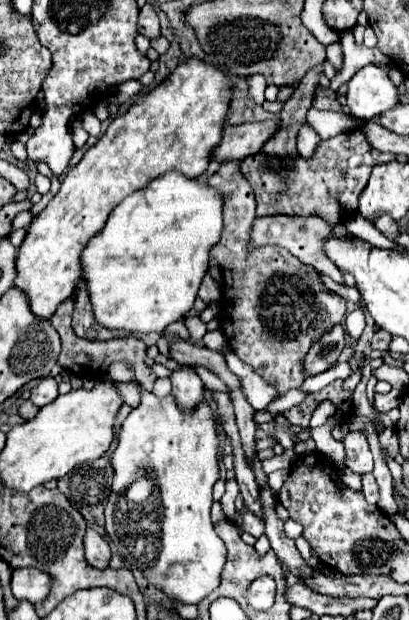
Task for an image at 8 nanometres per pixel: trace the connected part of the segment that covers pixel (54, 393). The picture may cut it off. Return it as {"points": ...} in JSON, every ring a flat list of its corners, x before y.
{"points":[[46,377,30,393,32,393,30,401,34,405,38,405,38,407,44,407,44,405,48,405,50,401,54,401,58,397,58,385,56,385,56,381,52,377]]}

